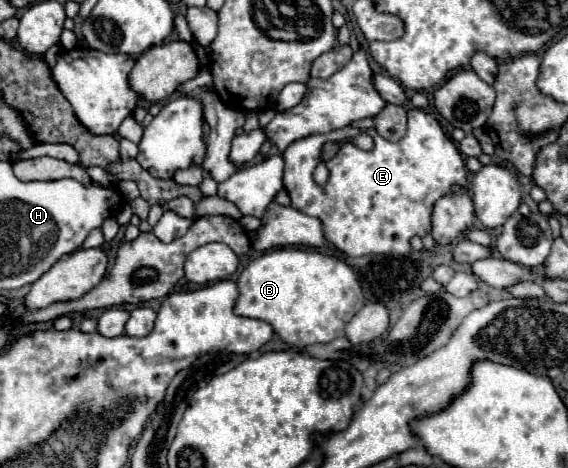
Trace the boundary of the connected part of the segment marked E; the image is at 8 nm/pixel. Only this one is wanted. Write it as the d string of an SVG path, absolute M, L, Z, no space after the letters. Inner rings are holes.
M422 109L408 111L406 135L400 141L388 141L374 129L366 133L374 139L374 149L362 151L352 145L352 137L364 133L354 127L336 129L332 133L304 137L294 141L284 153L284 187L292 199L292 207L318 217L324 223L326 239L342 253L360 257L366 253L406 255L410 237L430 233L432 205L450 191L452 185L466 185L466 165L456 145L444 135L440 123ZM326 141L344 141L340 153L326 163L330 177L326 185L318 185L312 177L320 163L320 151Z

